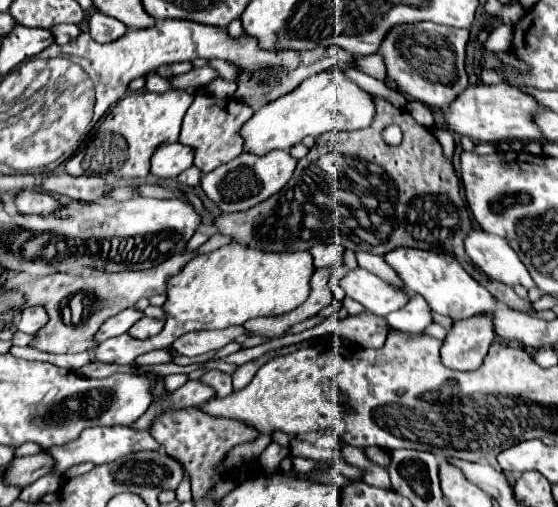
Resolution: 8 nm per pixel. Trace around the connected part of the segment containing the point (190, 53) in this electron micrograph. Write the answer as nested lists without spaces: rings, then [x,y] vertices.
[[[159,20],[153,28],[129,30],[123,38],[111,44],[97,44],[91,40],[88,32],[83,32],[81,38],[75,38],[57,49],[56,43],[53,43],[33,58],[51,60],[63,54],[67,55],[73,64],[83,66],[83,70],[89,74],[89,78],[95,84],[97,104],[95,104],[93,122],[97,122],[111,108],[111,104],[115,104],[125,96],[131,80],[139,76],[147,76],[163,64],[189,62],[195,58],[229,60],[241,68],[241,74],[237,78],[235,100],[253,108],[291,92],[305,78],[317,72],[325,72],[335,64],[339,64],[341,68],[353,68],[351,54],[337,50],[337,46],[329,46],[327,50],[319,48],[319,50],[305,50],[305,52],[293,52],[293,50],[267,52],[267,50],[259,50],[259,46],[255,46],[255,40],[249,36],[235,40],[227,36],[227,30],[215,30],[215,26],[199,26],[197,22],[183,22],[183,20]]]

